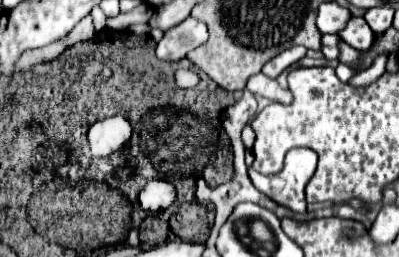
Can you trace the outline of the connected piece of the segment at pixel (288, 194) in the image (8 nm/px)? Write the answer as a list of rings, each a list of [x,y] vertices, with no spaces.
[[[292,148],[286,154],[286,164],[284,170],[272,176],[264,176],[252,168],[254,156],[248,150],[246,152],[246,166],[248,166],[248,176],[252,178],[252,184],[272,198],[280,206],[288,206],[292,212],[306,212],[306,196],[304,196],[304,186],[312,178],[316,170],[316,152],[308,148]]]

